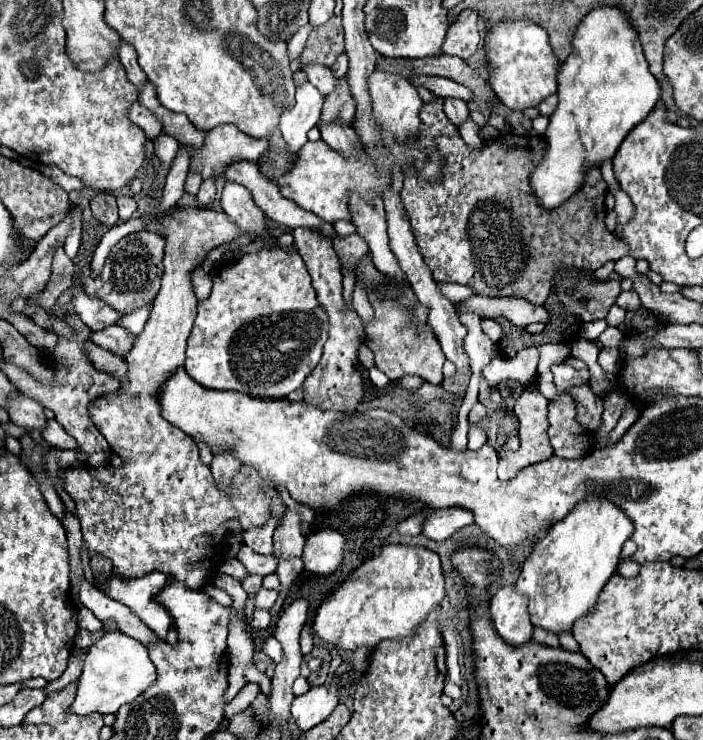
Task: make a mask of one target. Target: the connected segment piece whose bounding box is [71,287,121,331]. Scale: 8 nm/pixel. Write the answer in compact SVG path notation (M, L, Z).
M73 287L73 291L73 309L91 331L101 331L121 319L121 315L113 307L109 307L101 299L89 297L81 287Z

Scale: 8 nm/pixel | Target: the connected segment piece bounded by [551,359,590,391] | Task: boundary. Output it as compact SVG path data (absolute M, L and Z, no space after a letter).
M563 359L561 363L555 363L551 367L555 375L555 385L559 391L565 391L567 387L579 386L589 383L589 370L577 371L569 365L569 359Z

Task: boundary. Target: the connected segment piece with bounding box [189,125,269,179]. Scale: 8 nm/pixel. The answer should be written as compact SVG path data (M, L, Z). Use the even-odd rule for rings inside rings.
M219 125L219 127L215 127L207 133L207 145L201 149L201 155L193 155L193 151L189 149L191 169L197 169L203 175L203 179L219 177L231 161L247 159L247 161L255 163L267 149L269 149L267 139L255 139L255 137L249 137L249 135L243 135L243 131L239 131L235 125Z

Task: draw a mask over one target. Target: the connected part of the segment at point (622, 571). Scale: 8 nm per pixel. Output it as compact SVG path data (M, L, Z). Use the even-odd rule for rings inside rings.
M621 559L621 563L619 563L619 575L625 575L625 577L635 577L635 575L639 575L639 569L641 569L641 565L639 563L635 563L633 559Z

